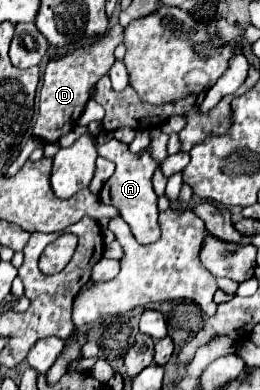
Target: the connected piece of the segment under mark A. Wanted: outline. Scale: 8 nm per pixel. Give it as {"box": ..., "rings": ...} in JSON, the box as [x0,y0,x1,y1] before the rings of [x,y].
{"box":[97,139,161,243],"rings":[[[111,139],[105,145],[97,145],[97,151],[101,157],[107,157],[109,161],[115,163],[115,173],[105,185],[105,189],[109,189],[109,203],[115,205],[119,215],[129,223],[129,227],[139,243],[155,243],[161,233],[159,221],[157,221],[157,217],[159,217],[157,199],[159,197],[151,185],[151,177],[153,177],[153,171],[157,169],[157,163],[151,159],[151,155],[147,151],[129,153],[127,145],[117,139]]]}

